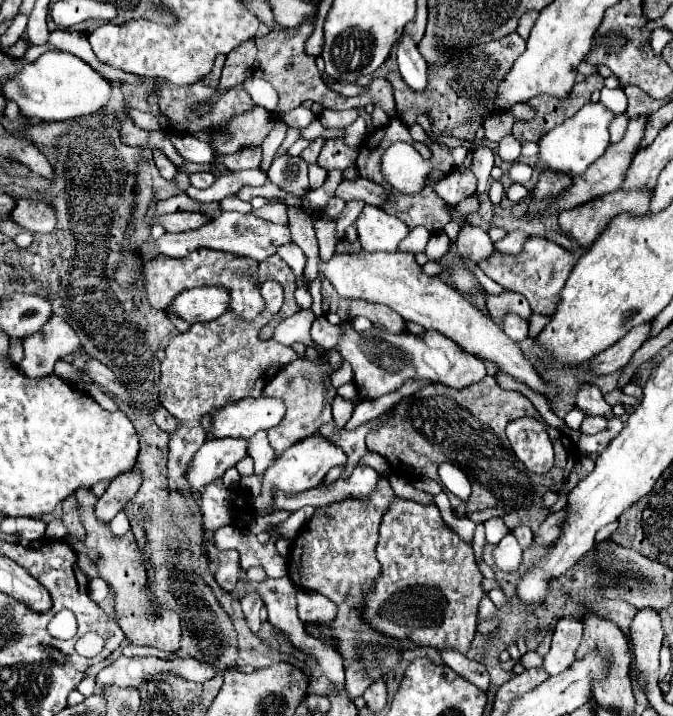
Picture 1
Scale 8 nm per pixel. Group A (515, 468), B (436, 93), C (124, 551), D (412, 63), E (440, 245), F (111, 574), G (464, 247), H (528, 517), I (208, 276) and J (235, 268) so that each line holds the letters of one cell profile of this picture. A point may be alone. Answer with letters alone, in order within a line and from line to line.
A H
B
C F
D
E
G
I J

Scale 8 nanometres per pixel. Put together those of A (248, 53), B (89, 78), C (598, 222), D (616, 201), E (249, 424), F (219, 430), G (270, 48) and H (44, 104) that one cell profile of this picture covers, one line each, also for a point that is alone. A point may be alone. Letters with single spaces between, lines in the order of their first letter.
A
B H
C D
E F
G

